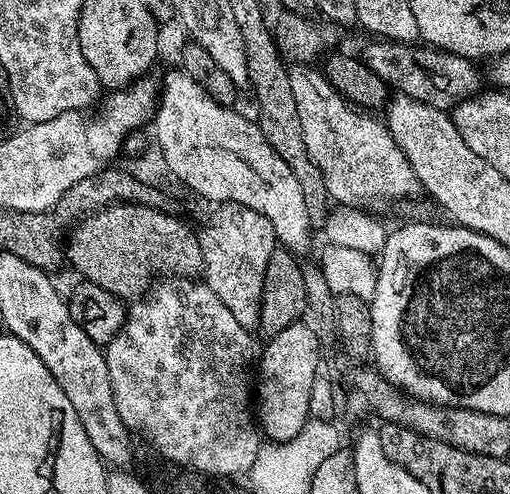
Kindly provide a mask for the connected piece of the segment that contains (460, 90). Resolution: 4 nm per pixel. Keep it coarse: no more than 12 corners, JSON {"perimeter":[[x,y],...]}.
{"perimeter":[[370,40],[360,57],[391,91],[447,112],[483,89],[471,59]]}

